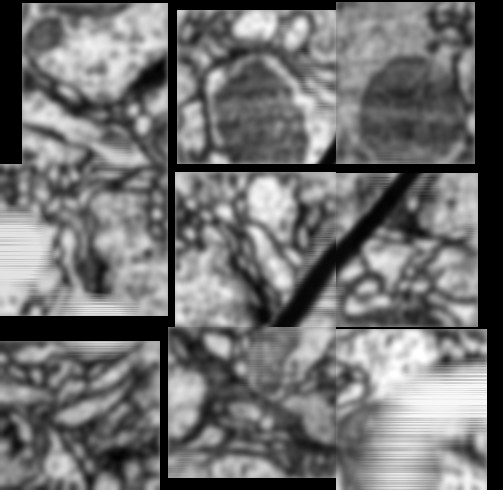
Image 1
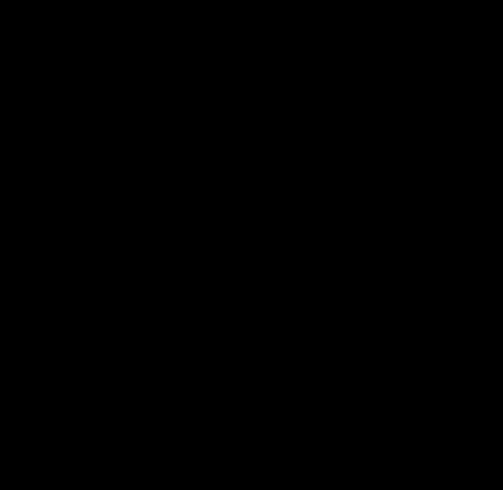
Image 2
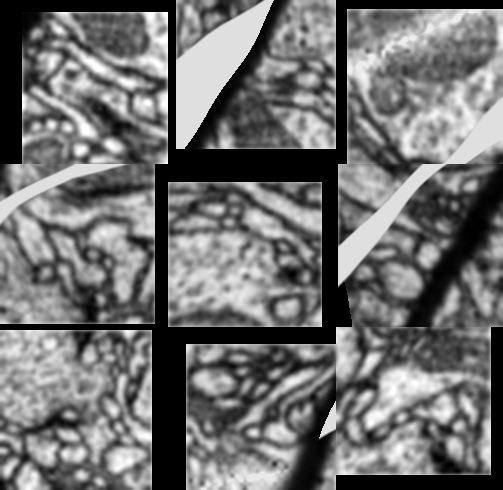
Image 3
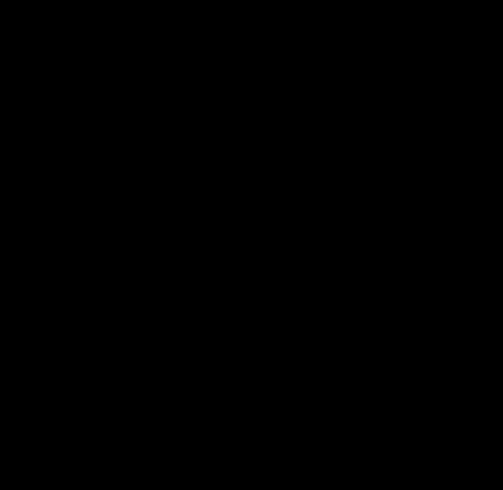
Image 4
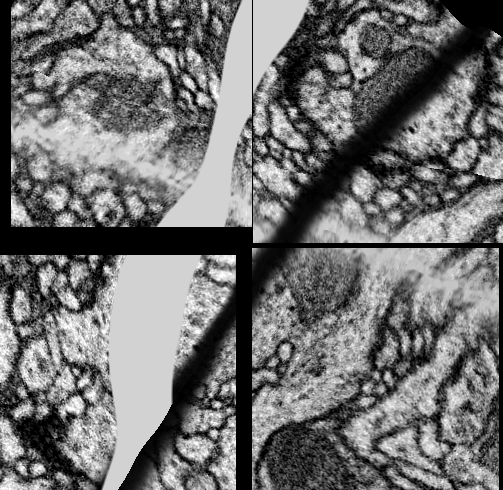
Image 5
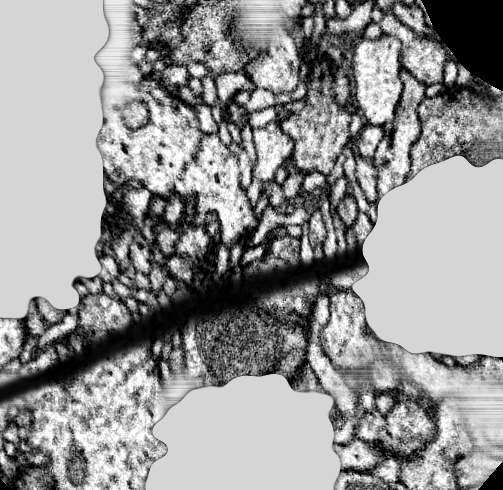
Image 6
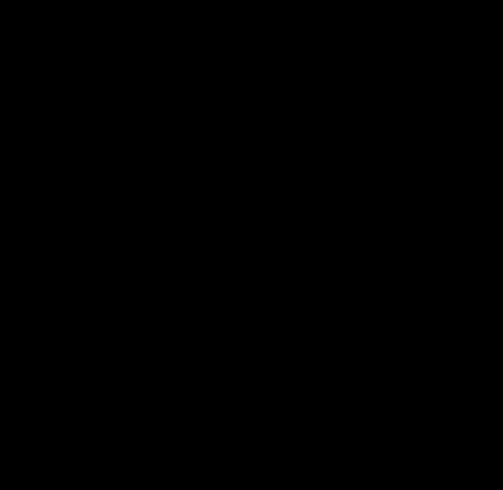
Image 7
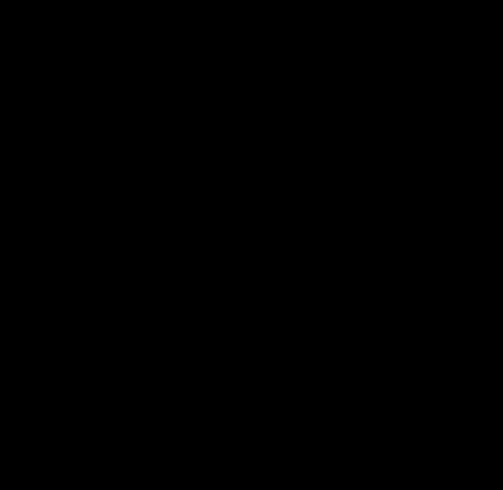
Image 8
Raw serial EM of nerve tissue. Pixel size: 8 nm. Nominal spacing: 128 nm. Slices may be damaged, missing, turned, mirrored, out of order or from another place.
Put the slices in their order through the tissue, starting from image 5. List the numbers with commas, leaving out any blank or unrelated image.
5, 3, 1, 6

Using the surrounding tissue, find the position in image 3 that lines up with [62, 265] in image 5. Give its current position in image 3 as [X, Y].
[58, 469]

